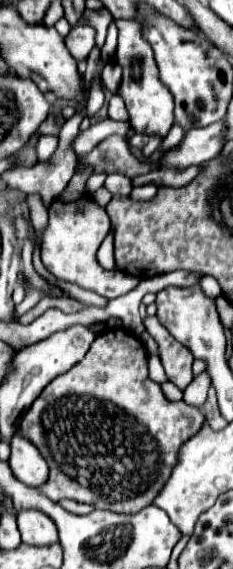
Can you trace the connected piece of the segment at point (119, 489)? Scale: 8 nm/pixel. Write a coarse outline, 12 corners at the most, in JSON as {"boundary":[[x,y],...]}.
{"boundary":[[111,327],[41,391],[17,435],[41,491],[137,513],[197,407],[167,401]]}

